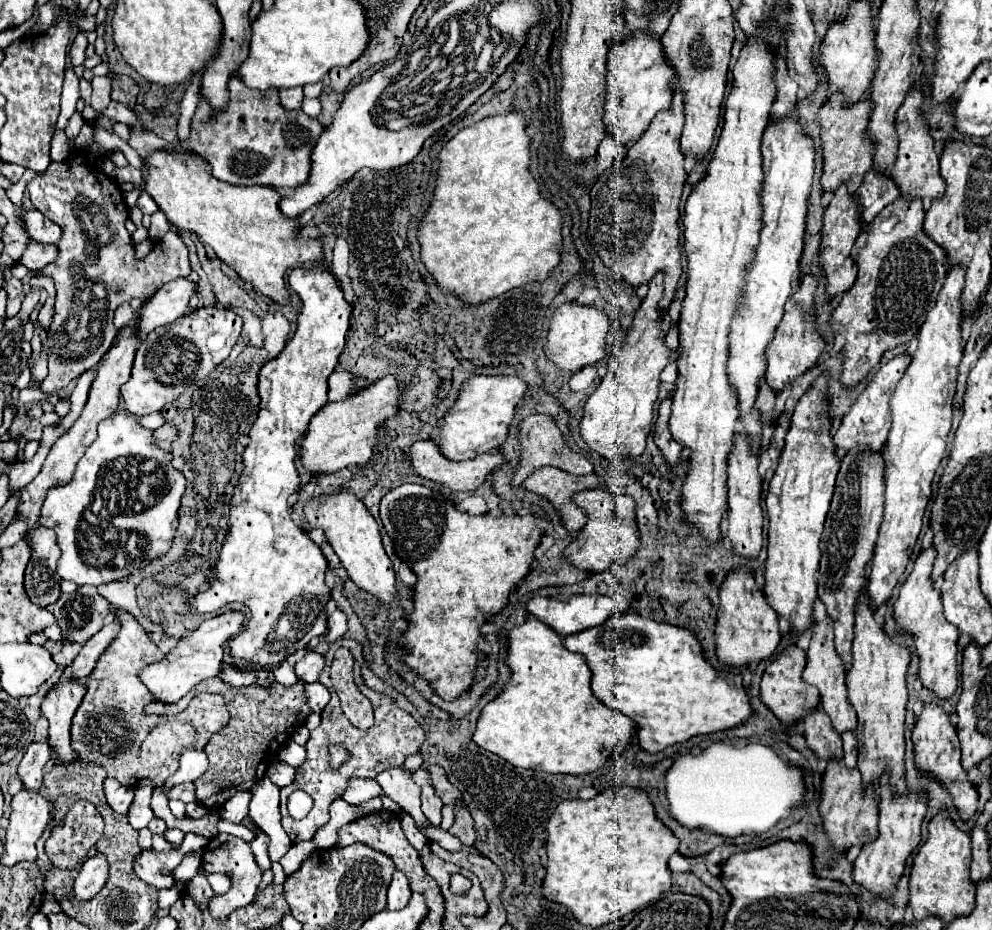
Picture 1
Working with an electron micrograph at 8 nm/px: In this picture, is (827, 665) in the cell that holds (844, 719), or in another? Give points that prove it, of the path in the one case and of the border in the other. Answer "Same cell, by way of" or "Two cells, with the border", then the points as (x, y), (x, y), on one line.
Same cell, by way of (842, 707), (835, 693)

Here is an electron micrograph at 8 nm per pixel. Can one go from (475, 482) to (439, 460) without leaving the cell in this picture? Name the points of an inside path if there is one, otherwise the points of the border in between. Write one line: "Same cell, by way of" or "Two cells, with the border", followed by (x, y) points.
Same cell, by way of (458, 471)

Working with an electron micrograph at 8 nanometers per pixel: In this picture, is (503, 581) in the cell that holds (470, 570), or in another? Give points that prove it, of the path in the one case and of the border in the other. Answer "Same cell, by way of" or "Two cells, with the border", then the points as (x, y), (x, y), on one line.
Same cell, by way of (493, 584)

